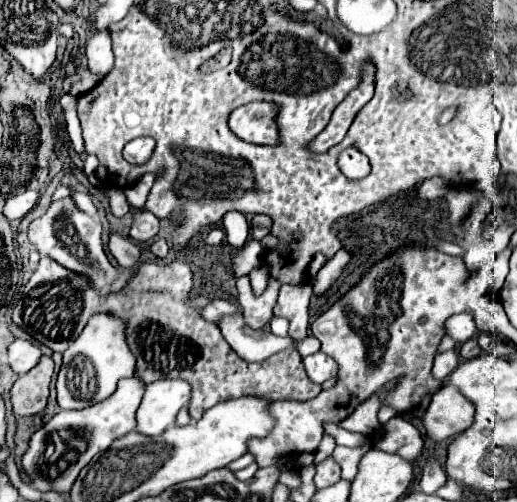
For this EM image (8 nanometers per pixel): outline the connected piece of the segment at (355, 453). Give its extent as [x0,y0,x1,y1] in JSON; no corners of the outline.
[332,437,374,481]

